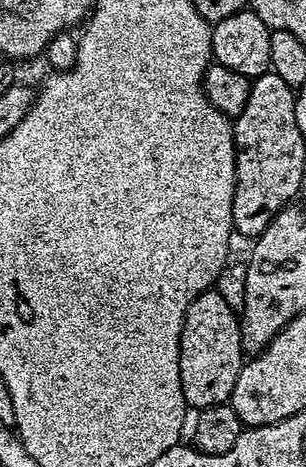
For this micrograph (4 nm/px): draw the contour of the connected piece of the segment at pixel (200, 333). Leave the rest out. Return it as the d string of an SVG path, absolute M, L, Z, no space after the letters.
M215 290L199 294L187 310L179 342L179 378L186 405L190 409L200 410L226 403L235 390L235 378L239 378L242 363L238 313L233 312L223 294Z

